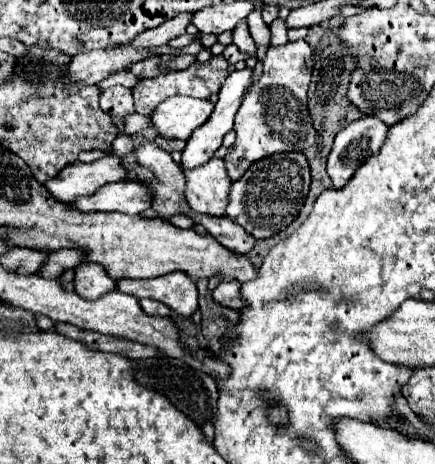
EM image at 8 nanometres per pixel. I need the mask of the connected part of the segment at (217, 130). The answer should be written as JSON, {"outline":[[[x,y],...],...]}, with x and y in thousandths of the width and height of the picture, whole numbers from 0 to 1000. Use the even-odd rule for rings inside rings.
{"outline":[[[575,147],[538,151],[538,155],[520,168],[520,177],[515,177],[515,185],[510,185],[510,194],[506,194],[506,203],[501,203],[501,224],[497,224],[492,241],[483,246],[483,254],[478,254],[464,272],[455,272],[455,276],[441,284],[441,297],[432,302],[432,310],[428,310],[423,328],[418,328],[418,345],[414,345],[414,362],[418,362],[418,366],[441,366],[441,362],[451,362],[455,353],[478,349],[478,345],[492,336],[492,328],[510,315],[515,289],[529,284],[533,272],[538,272],[538,250],[543,250],[543,241],[547,241],[547,233],[552,233],[556,203],[561,203],[561,194],[570,190],[575,168],[579,168],[579,151],[575,151]]]}

